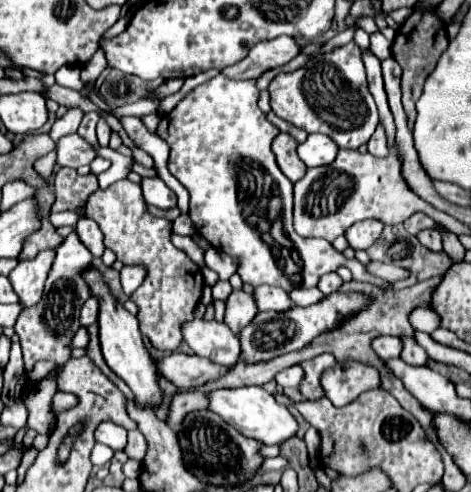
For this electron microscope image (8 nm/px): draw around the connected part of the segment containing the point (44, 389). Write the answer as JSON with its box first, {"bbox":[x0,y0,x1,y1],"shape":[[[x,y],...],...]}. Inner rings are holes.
{"bbox":[25,373,57,435],"shape":[[[49,373],[47,377],[43,377],[39,381],[35,391],[31,391],[29,397],[25,399],[25,405],[29,409],[27,427],[35,429],[37,433],[45,433],[47,435],[51,431],[51,427],[53,427],[55,417],[49,413],[49,403],[53,399],[55,391],[57,391],[57,385],[53,381],[53,375]]]}

